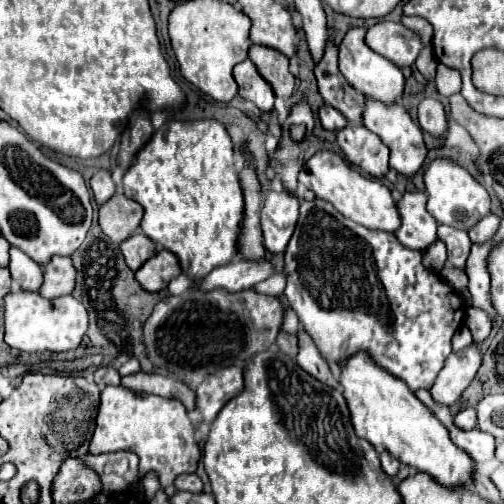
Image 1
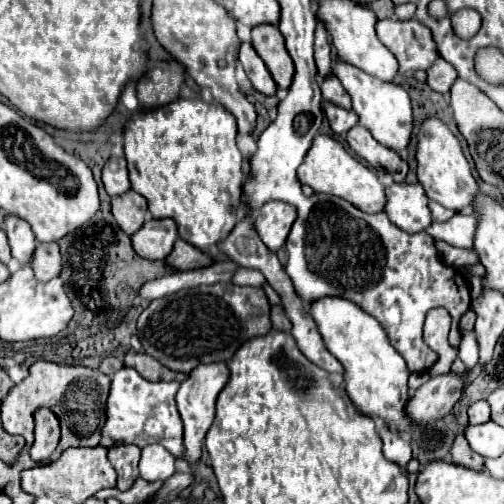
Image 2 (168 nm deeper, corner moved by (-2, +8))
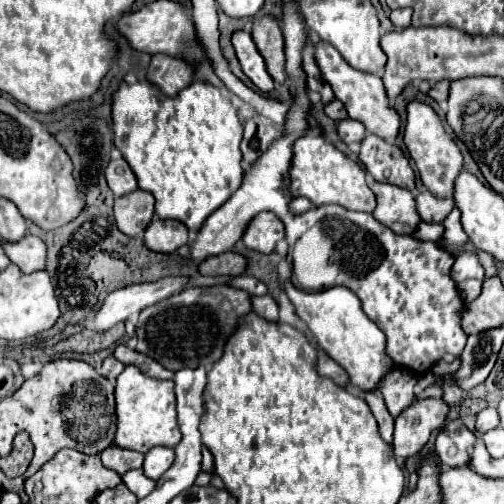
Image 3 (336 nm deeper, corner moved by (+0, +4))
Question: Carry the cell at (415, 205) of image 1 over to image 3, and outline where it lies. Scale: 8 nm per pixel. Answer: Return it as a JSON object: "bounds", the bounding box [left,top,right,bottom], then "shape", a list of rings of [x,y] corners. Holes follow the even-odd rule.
{"bounds":[371,182,421,234],"shape":[[[373,182],[371,190],[377,196],[377,208],[373,210],[373,216],[395,234],[413,234],[421,222],[415,210],[413,194],[405,188],[381,182]]]}

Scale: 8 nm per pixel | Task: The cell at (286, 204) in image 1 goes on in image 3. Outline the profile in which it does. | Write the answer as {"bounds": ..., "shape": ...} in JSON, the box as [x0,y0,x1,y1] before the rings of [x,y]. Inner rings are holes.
{"bounds":[243,212,285,254],"shape":[[[259,212],[243,232],[243,244],[249,250],[263,254],[273,252],[275,244],[285,238],[285,226],[273,212]]]}

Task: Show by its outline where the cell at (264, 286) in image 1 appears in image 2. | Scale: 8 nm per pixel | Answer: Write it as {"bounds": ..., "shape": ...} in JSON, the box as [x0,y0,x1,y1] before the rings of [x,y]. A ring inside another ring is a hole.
{"bounds":[233,268,267,287],"shape":[[[239,268],[237,274],[233,276],[233,284],[239,284],[239,286],[261,287],[263,284],[267,284],[267,280],[261,276],[259,270]]]}

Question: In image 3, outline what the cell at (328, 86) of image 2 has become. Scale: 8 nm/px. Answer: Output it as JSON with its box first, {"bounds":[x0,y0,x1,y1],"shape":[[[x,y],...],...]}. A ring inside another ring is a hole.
{"bounds":[325,100,347,122],"shape":[[[339,100],[329,102],[329,104],[325,106],[325,114],[327,114],[331,120],[335,120],[335,122],[341,122],[343,118],[347,118],[347,110],[345,110],[345,106],[343,106]]]}

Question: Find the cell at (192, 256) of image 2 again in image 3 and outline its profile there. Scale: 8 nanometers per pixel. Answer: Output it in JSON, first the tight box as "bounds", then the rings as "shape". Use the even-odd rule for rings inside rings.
{"bounds":[199,252,247,276],"shape":[[[225,252],[221,256],[211,256],[199,264],[203,276],[241,276],[247,268],[245,256],[237,252]]]}

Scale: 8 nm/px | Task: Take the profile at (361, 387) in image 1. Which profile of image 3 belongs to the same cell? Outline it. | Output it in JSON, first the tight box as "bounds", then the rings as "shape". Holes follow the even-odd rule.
{"bounds":[285,280,393,392],"shape":[[[285,280],[285,294],[293,302],[297,316],[307,324],[309,332],[317,340],[317,346],[347,370],[351,384],[365,392],[375,390],[381,376],[393,368],[393,362],[385,354],[385,334],[361,310],[361,302],[355,292],[343,286],[333,286],[323,292],[303,292],[301,288],[295,288],[291,280]]]}

